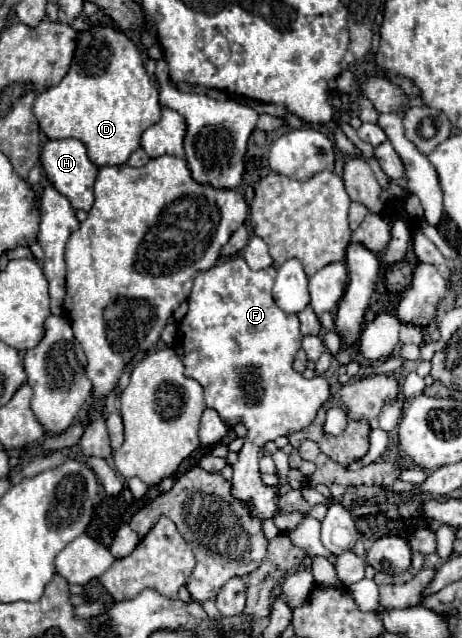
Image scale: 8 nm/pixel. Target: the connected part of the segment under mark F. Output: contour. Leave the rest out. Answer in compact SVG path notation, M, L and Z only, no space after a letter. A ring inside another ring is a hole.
M229 256L229 260L221 260L221 262L223 264L217 264L205 272L197 272L193 290L189 294L189 310L185 318L179 322L173 346L185 364L185 374L189 378L195 378L203 386L205 404L217 410L217 414L225 424L229 426L243 424L247 428L245 446L239 452L239 460L233 464L233 478L231 478L233 498L243 502L249 514L259 520L271 520L277 514L289 514L289 512L309 514L311 508L317 504L331 506L337 502L337 498L323 496L309 486L305 486L303 490L281 492L279 486L267 486L261 482L259 452L263 444L279 436L289 436L297 430L307 428L315 420L317 410L329 400L329 382L323 376L319 376L317 380L305 380L301 374L293 370L293 358L295 352L301 348L303 336L299 332L297 314L283 312L271 296L271 288L275 282L275 268L269 266L255 272L245 264L243 256ZM249 370L257 372L259 382L243 384L243 378L247 376Z

